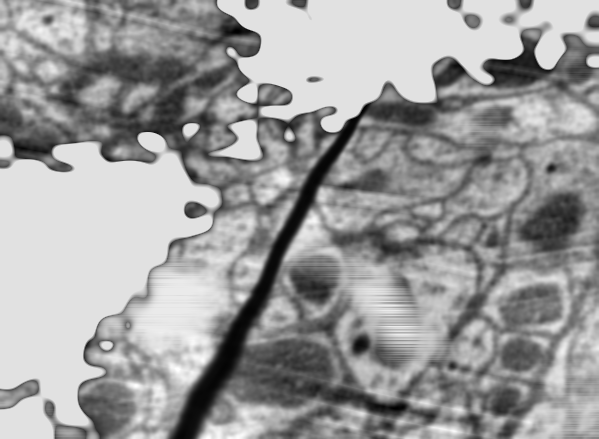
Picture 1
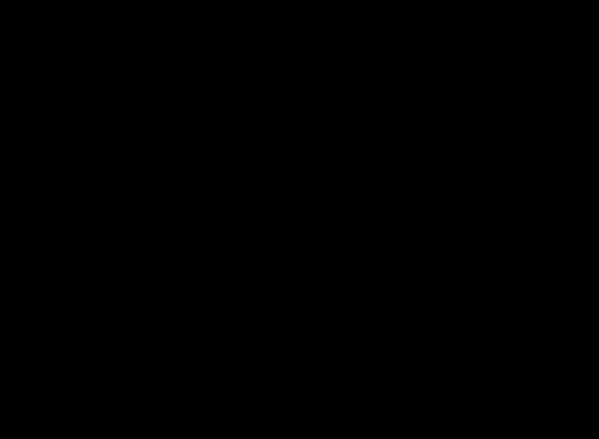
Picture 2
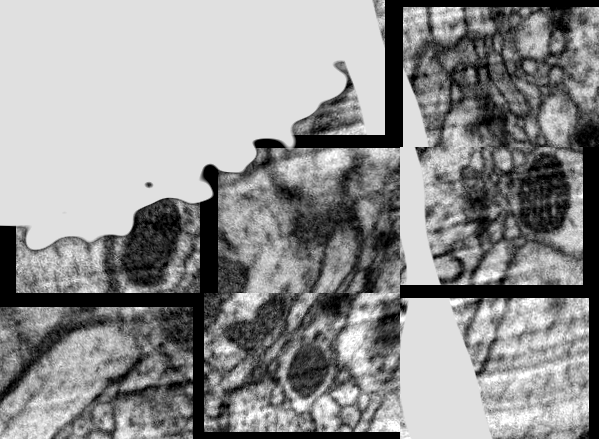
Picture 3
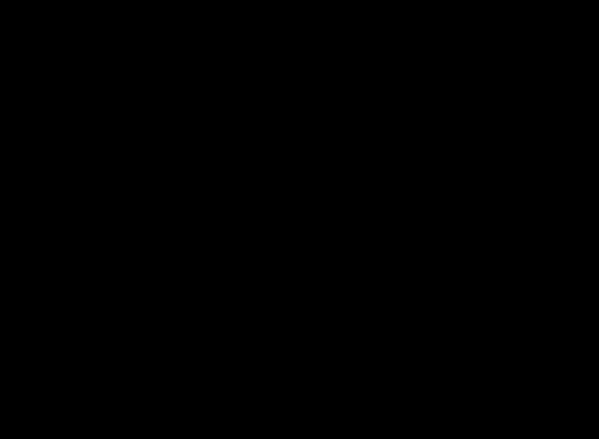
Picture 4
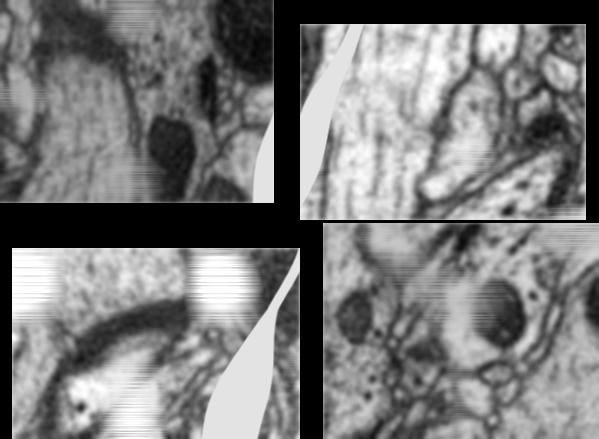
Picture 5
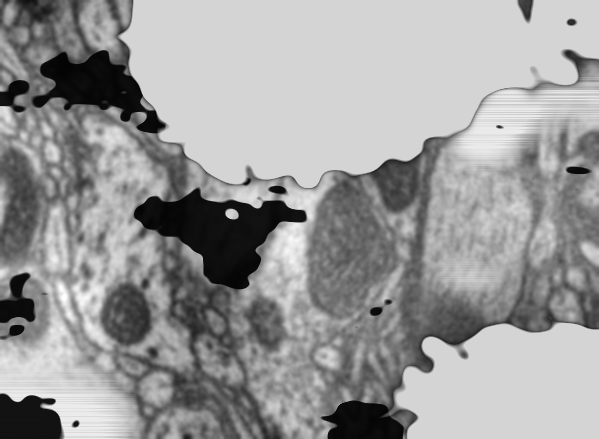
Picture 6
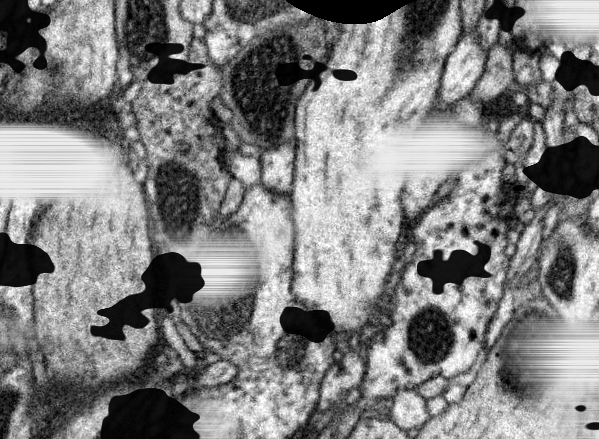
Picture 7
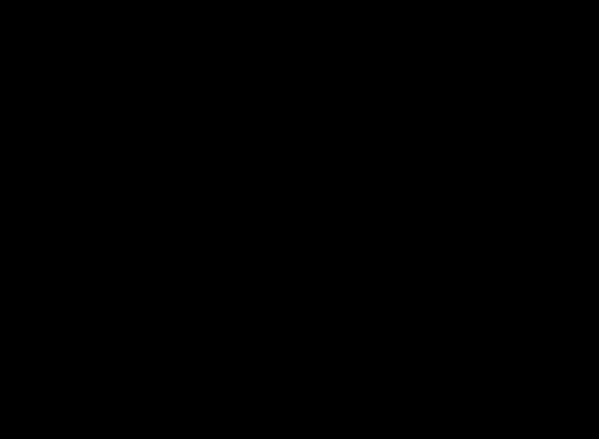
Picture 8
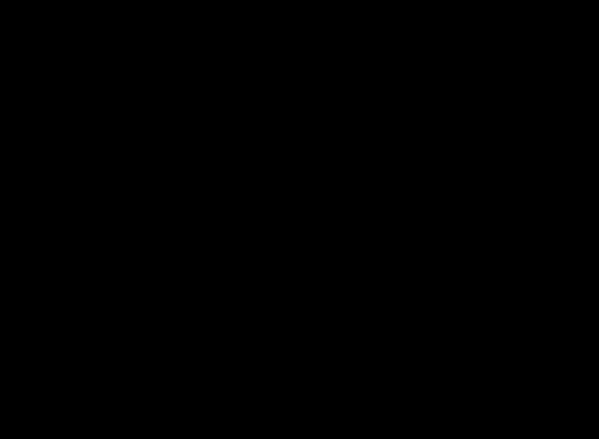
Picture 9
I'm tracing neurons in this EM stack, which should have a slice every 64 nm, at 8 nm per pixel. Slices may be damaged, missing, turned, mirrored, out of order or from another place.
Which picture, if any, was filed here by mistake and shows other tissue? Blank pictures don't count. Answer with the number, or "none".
1

